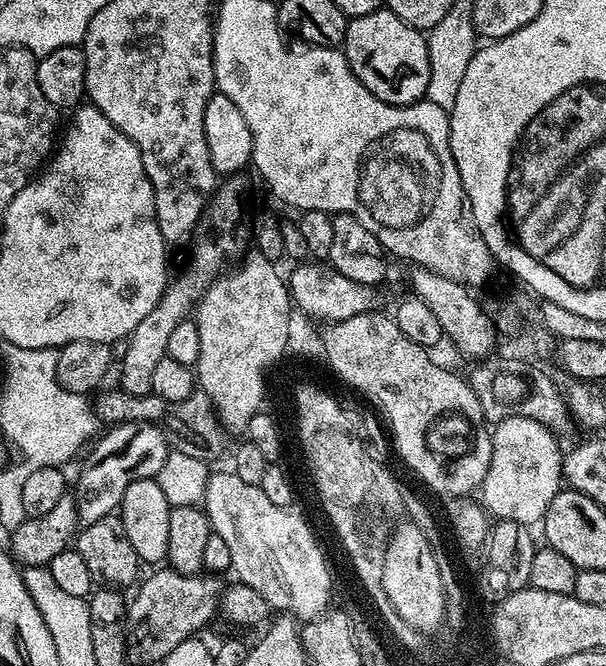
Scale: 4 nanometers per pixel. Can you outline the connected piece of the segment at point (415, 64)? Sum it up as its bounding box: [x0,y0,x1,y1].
[342,6,430,104]

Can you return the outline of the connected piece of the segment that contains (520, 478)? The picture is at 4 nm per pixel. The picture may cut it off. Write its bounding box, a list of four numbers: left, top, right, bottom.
[478,414,562,526]

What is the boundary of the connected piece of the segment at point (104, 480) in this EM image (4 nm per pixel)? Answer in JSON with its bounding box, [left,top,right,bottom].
[74,422,170,525]

